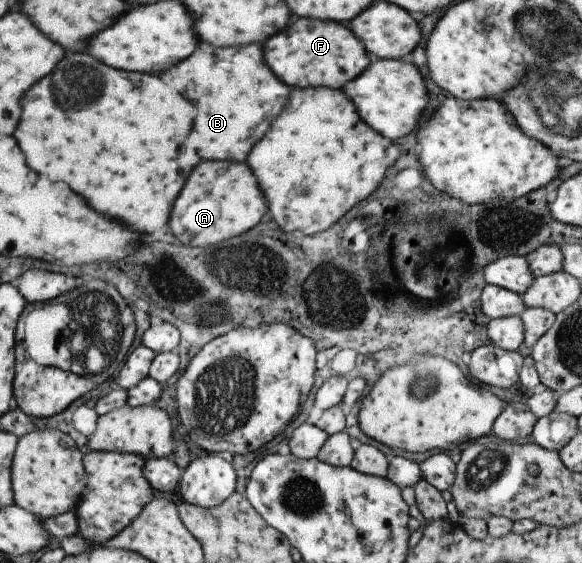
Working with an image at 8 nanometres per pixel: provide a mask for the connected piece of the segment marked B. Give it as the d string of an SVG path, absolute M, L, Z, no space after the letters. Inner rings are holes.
M200 41L184 62L160 74L180 94L188 94L192 132L184 146L200 154L200 160L244 162L248 150L264 136L270 122L288 104L290 88L268 68L263 48L254 43L239 47L215 47Z

